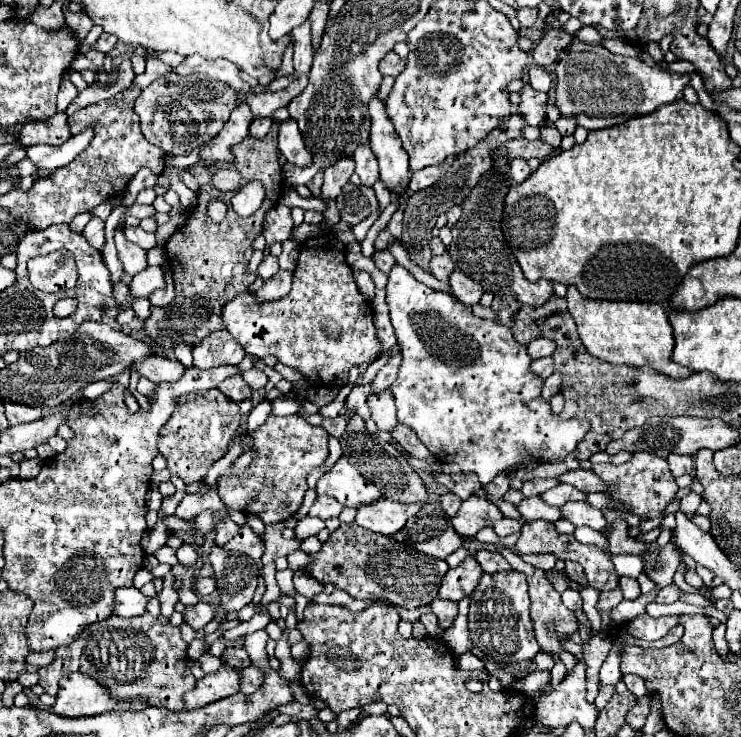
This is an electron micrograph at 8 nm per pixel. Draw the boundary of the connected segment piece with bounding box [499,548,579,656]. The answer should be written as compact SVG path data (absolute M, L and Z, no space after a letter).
M499 548L499 552L511 564L513 570L519 570L527 576L529 596L531 596L531 622L533 622L533 628L535 628L535 638L539 642L539 648L543 652L549 652L549 654L555 654L555 656L561 654L565 650L565 642L569 642L575 636L575 632L579 630L579 622L577 622L575 614L567 606L563 606L561 594L553 588L553 584L547 580L545 572L541 568L535 568L535 566L523 562L521 556L517 556L509 548Z

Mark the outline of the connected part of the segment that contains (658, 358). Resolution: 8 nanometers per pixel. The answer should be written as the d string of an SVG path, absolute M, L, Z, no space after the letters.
M567 286L567 310L573 316L581 342L591 356L611 364L651 366L669 376L689 376L691 370L671 360L673 332L661 304L647 302L617 302L617 300L589 300L575 286Z

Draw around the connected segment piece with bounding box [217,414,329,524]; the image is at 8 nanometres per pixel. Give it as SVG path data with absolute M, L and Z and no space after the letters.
M299 414L269 416L251 438L245 436L243 440L243 448L253 444L257 450L257 458L251 462L251 466L237 476L225 472L217 480L221 500L233 510L259 516L265 524L283 522L295 516L307 490L305 478L309 470L321 466L329 454L327 440L329 434L323 426L311 426Z

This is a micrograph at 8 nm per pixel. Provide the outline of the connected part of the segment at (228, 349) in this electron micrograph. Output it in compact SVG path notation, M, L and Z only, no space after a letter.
M227 330L211 332L201 344L193 346L193 362L199 370L209 370L225 364L239 364L245 356L245 350L231 340Z

